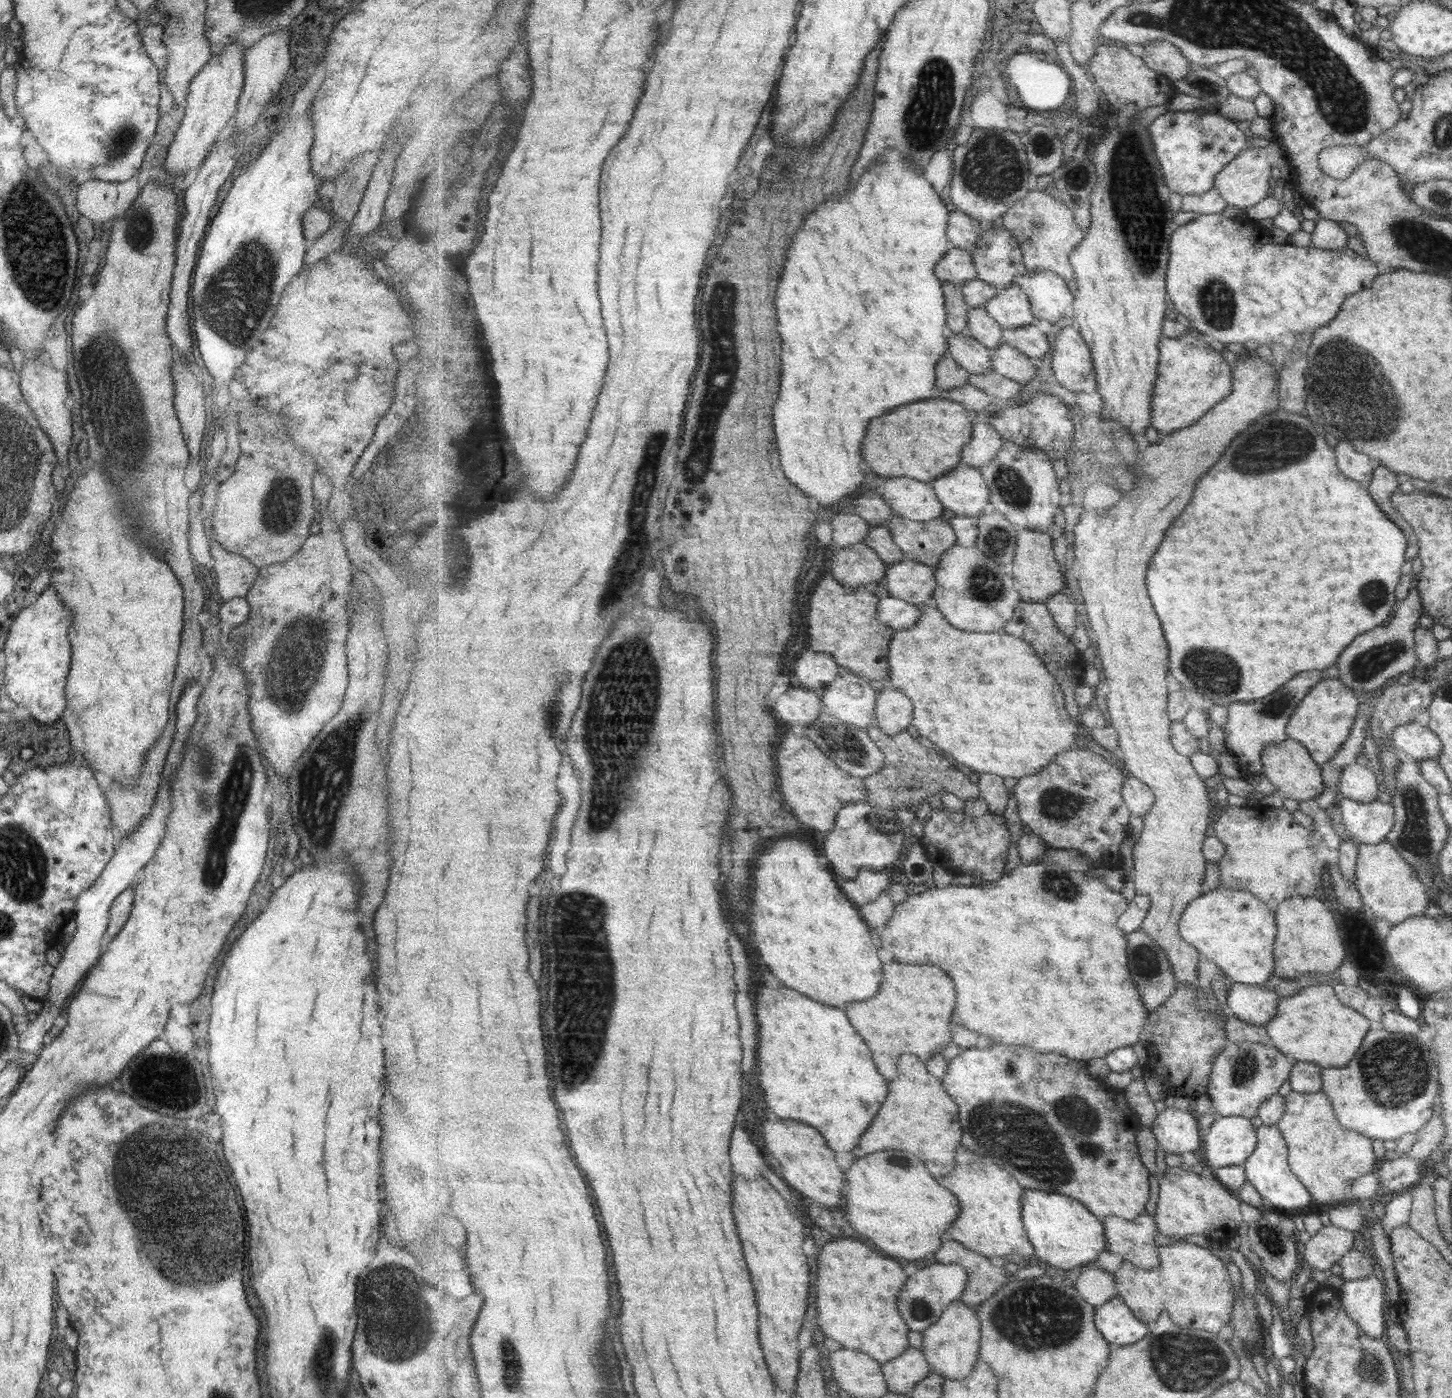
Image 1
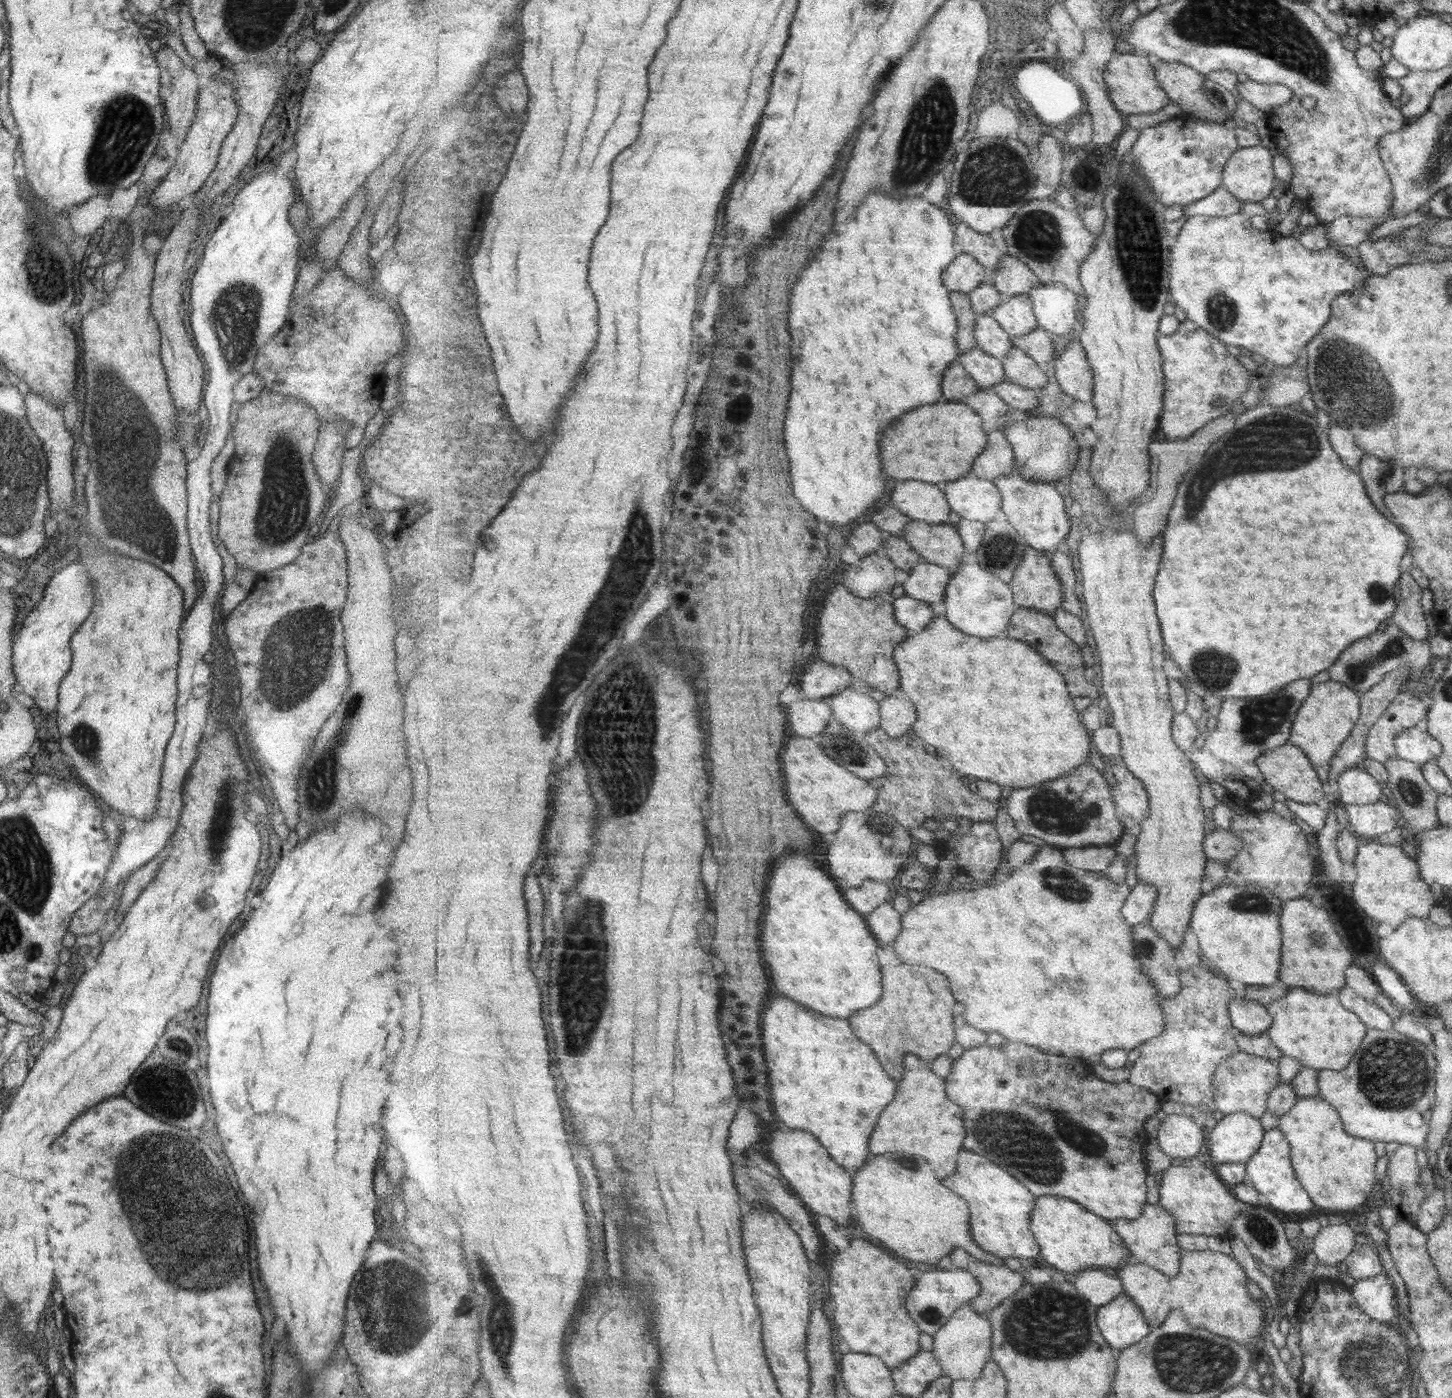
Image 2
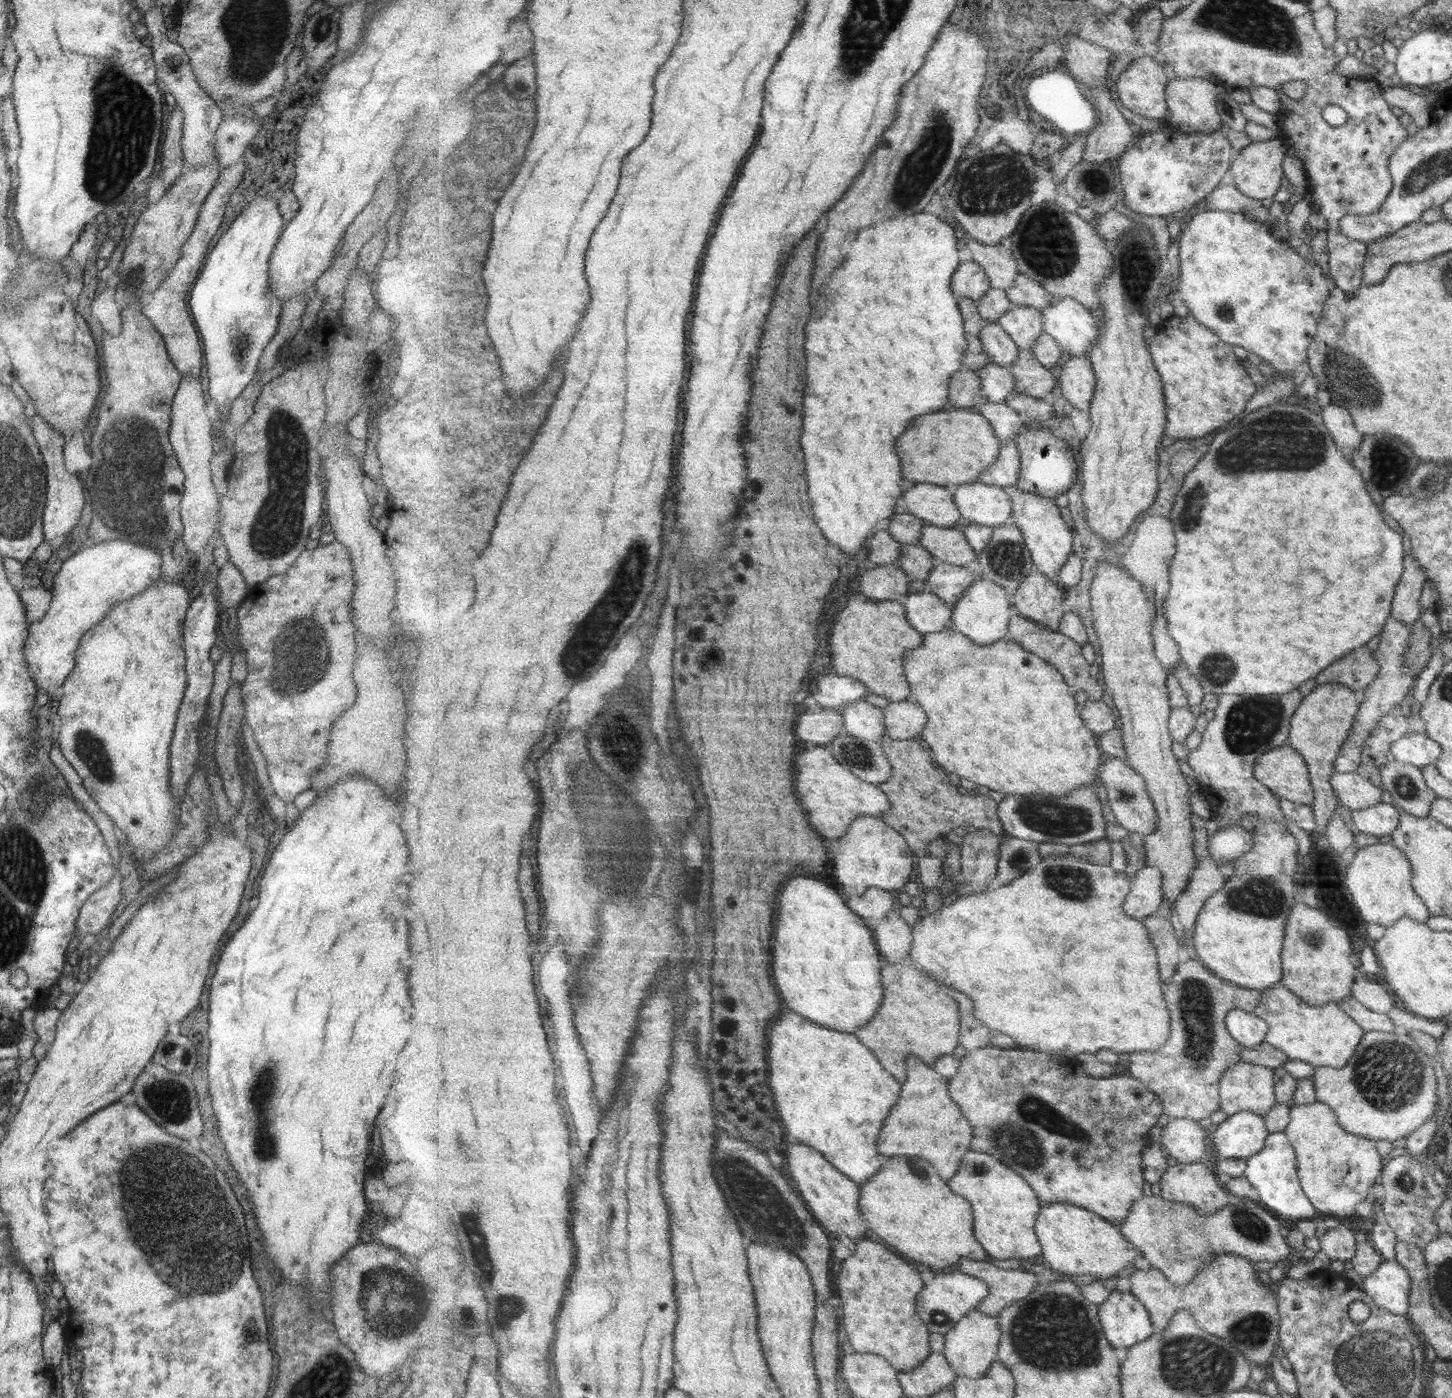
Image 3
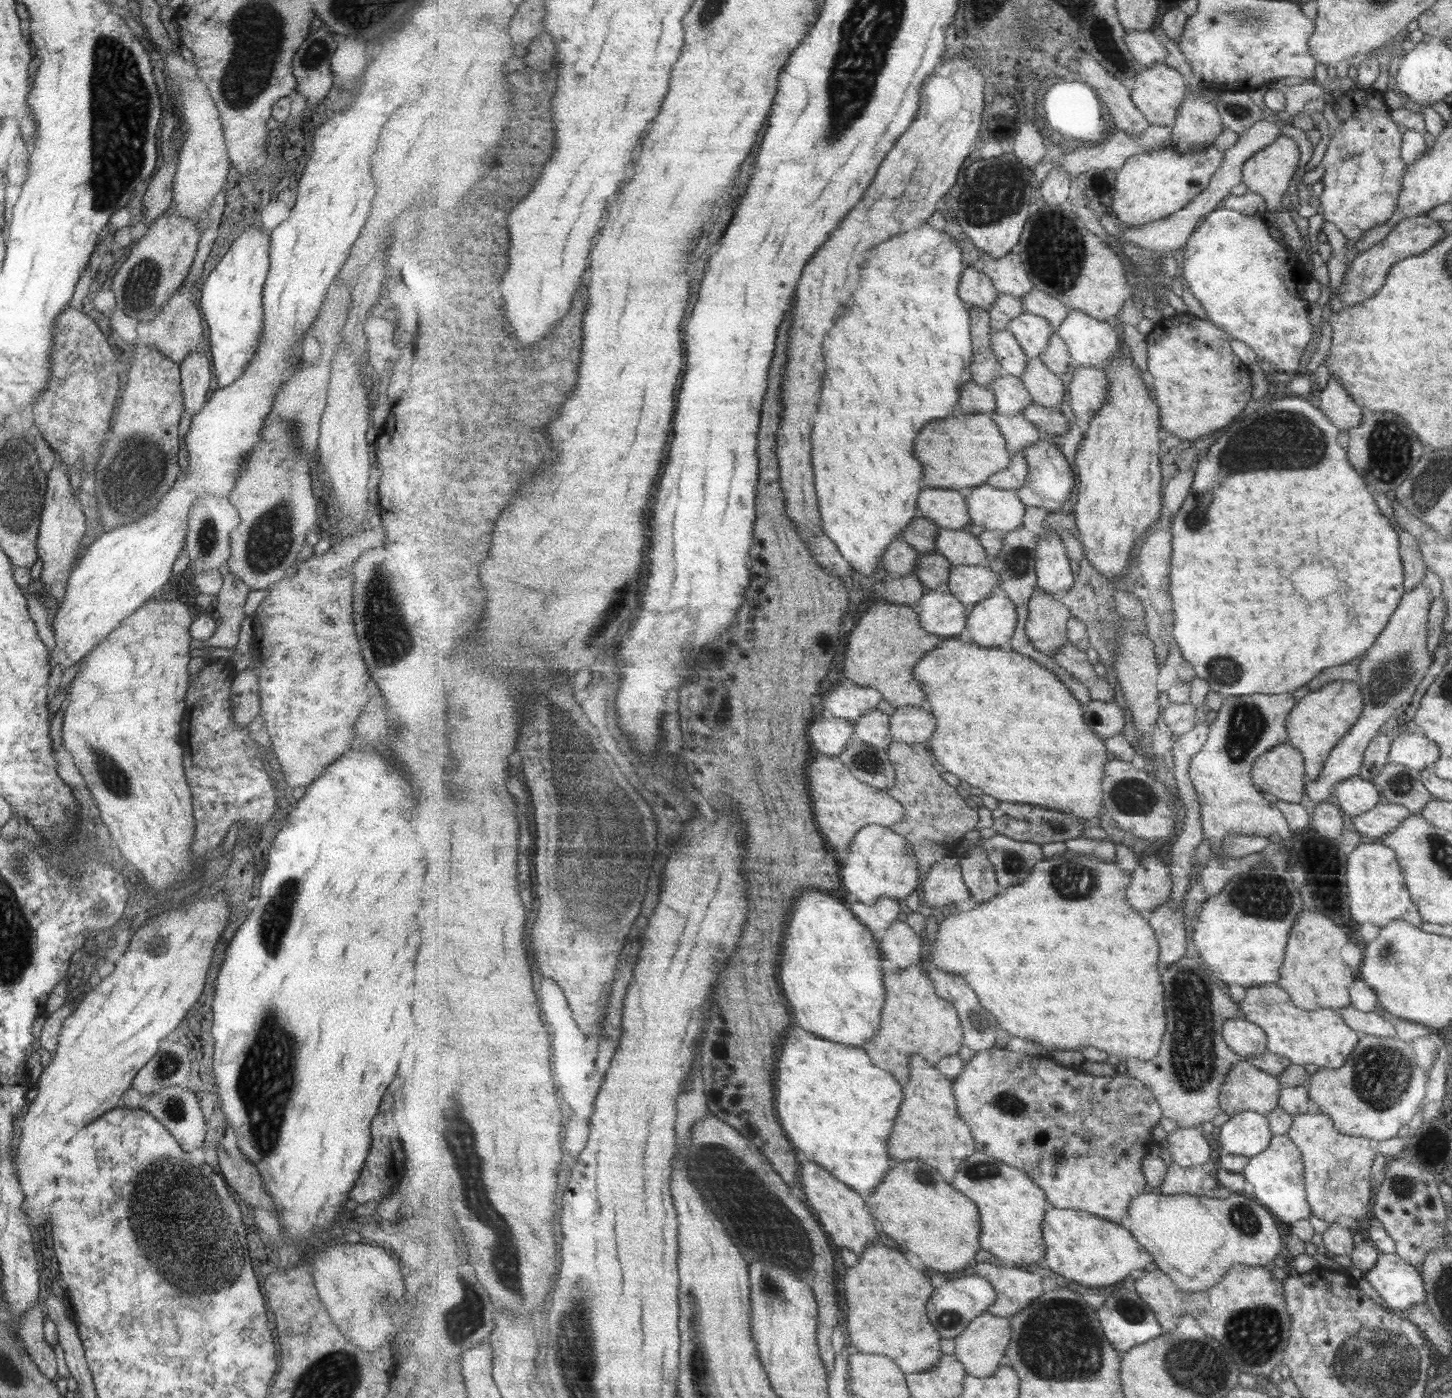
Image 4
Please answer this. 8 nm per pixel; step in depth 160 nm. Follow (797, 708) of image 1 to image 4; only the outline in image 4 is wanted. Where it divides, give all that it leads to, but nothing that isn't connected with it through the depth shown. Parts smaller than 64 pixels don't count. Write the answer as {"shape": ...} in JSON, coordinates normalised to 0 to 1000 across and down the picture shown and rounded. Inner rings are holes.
{"shape":[[[563,511],[557,521],[557,529],[563,538],[570,541],[579,541],[585,531],[589,528],[589,515],[583,514],[571,514]]]}

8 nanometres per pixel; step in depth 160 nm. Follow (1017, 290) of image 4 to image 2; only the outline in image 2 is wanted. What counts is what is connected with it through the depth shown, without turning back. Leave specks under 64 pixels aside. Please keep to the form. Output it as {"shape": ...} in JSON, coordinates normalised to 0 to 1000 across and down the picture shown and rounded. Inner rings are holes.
{"shape":[[[661,157],[658,162],[659,174],[663,176],[663,180],[670,182],[673,187],[681,195],[688,192],[693,178],[681,170],[670,165],[665,159]]]}

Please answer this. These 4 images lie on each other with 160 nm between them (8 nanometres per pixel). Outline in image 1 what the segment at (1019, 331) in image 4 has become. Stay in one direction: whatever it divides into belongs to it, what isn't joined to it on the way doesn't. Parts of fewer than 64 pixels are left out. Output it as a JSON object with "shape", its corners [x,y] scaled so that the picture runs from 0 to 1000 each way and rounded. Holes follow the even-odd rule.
{"shape":[[[700,202],[695,206],[687,207],[687,212],[681,215],[678,220],[690,235],[709,233],[713,227],[708,210]]]}

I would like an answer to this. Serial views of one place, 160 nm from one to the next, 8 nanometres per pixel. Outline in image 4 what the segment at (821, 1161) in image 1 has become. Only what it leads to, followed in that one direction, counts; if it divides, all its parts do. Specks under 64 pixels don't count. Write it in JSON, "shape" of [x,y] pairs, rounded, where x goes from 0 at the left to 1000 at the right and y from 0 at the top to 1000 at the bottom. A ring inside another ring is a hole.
{"shape":[[[552,830],[552,847],[554,854],[556,856],[555,858],[565,873],[565,876],[570,880],[575,891],[589,894],[590,898],[594,898],[596,893],[605,886],[603,871],[601,871],[596,858],[593,857],[586,848],[579,845],[579,843],[576,843],[575,840],[572,840],[561,830]]]}

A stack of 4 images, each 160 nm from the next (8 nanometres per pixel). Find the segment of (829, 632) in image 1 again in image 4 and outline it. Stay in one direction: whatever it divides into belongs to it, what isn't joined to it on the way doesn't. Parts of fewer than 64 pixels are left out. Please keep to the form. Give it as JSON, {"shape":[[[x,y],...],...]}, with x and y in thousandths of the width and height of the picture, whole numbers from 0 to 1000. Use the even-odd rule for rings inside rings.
{"shape":[[[604,430],[593,439],[591,446],[581,457],[583,461],[581,475],[582,485],[606,494],[615,507],[622,505],[639,506],[639,496],[629,484],[629,479],[640,466],[647,461],[649,456],[636,451],[631,434]]]}

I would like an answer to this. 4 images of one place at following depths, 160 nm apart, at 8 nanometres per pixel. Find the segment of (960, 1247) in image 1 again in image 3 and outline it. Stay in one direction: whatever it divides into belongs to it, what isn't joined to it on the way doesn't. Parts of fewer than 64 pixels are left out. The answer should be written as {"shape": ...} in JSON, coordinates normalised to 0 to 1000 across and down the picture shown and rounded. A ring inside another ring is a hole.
{"shape":[[[663,899],[658,906],[660,910],[670,912],[680,918],[681,927],[674,934],[676,938],[687,942],[694,935],[707,928],[714,921],[714,911],[709,908],[690,908],[682,902]]]}

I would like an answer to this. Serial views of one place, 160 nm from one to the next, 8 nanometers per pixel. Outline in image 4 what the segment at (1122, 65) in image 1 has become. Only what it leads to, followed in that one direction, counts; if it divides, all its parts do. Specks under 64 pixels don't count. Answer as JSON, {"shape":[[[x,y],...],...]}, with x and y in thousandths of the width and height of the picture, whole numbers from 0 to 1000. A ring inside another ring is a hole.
{"shape":[[[804,45],[796,46],[788,49],[783,54],[782,57],[778,61],[780,72],[782,77],[790,84],[792,89],[809,91],[811,79],[819,66],[817,59],[818,57]]]}

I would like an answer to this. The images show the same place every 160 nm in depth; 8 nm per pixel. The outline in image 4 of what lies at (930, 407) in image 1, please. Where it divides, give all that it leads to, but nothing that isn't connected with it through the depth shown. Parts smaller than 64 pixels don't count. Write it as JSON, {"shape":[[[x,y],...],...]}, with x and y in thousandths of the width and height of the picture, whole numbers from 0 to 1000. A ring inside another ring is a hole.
{"shape":[[[663,296],[662,299],[638,303],[632,313],[630,325],[637,333],[638,348],[658,351],[678,347],[685,339],[694,335],[697,330],[688,304],[679,296]]]}

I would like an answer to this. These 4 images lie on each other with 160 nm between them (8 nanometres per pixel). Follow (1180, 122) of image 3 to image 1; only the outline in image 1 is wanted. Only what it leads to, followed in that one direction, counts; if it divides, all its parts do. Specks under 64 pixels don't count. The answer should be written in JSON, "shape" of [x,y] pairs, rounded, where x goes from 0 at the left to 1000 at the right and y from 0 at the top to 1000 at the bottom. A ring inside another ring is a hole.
{"shape":[[[793,29],[787,33],[787,41],[794,50],[804,55],[806,59],[819,54],[821,46],[813,34],[804,29]]]}

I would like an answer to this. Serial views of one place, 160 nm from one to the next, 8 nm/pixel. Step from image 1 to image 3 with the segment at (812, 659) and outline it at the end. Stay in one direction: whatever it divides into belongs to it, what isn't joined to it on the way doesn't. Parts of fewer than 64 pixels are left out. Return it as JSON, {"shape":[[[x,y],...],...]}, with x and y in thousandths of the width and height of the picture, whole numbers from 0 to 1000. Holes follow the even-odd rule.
{"shape":[[[574,480],[563,485],[563,494],[559,496],[565,506],[580,509],[585,504],[597,499],[597,491],[592,485],[579,484]]]}

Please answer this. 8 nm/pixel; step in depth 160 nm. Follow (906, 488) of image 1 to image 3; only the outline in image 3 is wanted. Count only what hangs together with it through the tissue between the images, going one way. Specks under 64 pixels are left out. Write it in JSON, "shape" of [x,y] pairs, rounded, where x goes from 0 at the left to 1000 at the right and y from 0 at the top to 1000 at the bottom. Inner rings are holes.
{"shape":[[[639,345],[629,345],[623,352],[621,361],[638,375],[651,378],[660,377],[663,370],[657,354],[650,348]]]}

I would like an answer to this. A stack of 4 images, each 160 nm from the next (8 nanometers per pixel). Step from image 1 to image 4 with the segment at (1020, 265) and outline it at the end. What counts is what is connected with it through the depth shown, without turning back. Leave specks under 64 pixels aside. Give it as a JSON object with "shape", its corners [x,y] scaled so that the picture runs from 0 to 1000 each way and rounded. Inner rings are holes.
{"shape":[[[713,205],[703,215],[707,223],[722,227],[727,236],[736,226],[738,221],[733,216],[731,216],[731,214],[727,213],[725,211],[721,210],[719,207],[716,207]]]}

